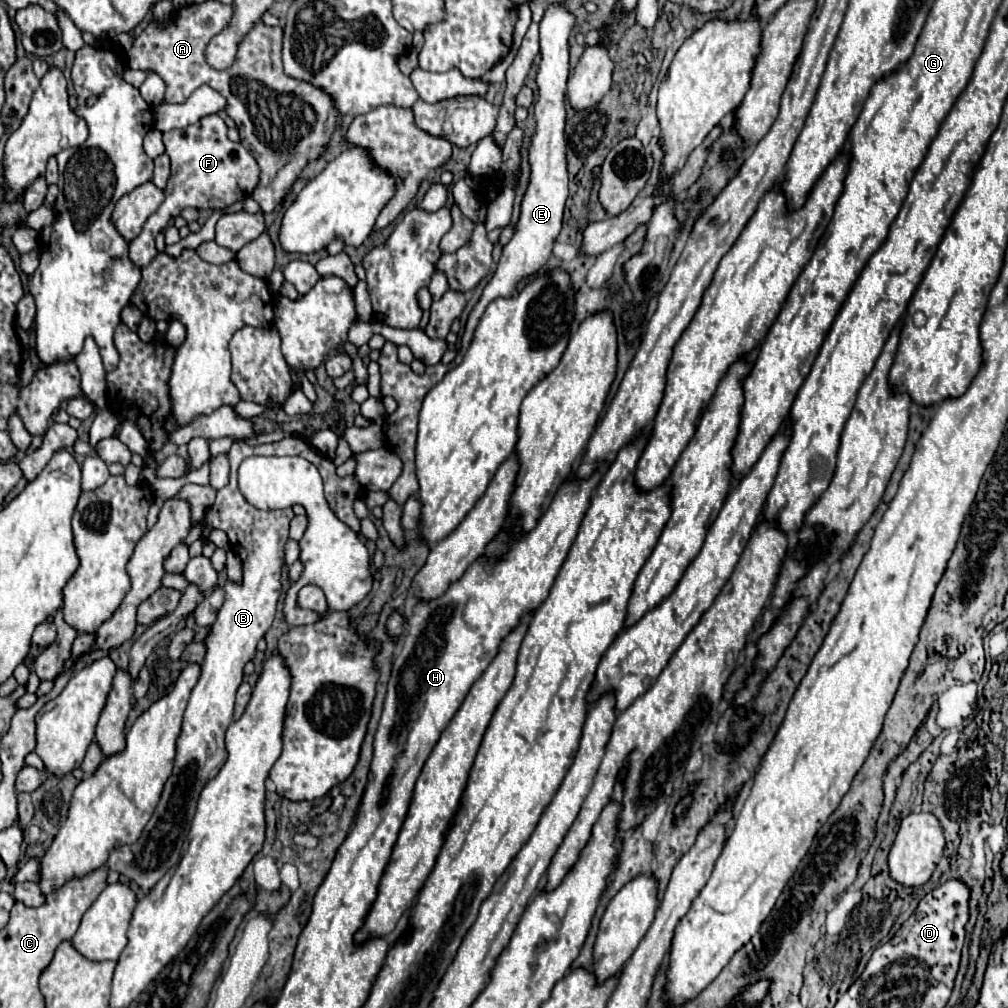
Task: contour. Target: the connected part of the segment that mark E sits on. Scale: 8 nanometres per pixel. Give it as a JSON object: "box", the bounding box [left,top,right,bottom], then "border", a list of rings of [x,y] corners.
{"box":[465,3,575,329],"border":[[[553,3],[547,7],[541,19],[541,65],[537,71],[539,99],[535,103],[535,133],[529,143],[529,185],[521,201],[521,215],[515,225],[511,241],[503,247],[497,271],[487,283],[479,303],[473,307],[465,329],[475,329],[487,305],[497,297],[511,297],[519,279],[529,273],[539,271],[539,267],[549,259],[553,241],[557,239],[563,225],[565,201],[569,197],[569,171],[567,171],[567,141],[565,141],[565,121],[567,121],[567,77],[569,77],[569,35],[575,25],[575,15],[565,3]]]}

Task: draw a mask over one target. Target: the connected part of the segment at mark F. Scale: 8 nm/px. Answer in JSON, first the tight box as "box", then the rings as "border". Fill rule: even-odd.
{"box":[129,115,259,267],"border":[[[207,115],[201,121],[183,127],[183,129],[173,129],[163,133],[163,143],[165,143],[165,153],[171,157],[171,177],[167,181],[165,187],[165,201],[161,203],[161,207],[147,219],[141,235],[137,235],[137,239],[133,239],[129,243],[129,257],[137,267],[147,267],[155,257],[157,257],[157,249],[155,249],[155,235],[159,231],[165,229],[167,221],[171,217],[175,217],[177,213],[181,213],[185,207],[197,207],[197,209],[227,209],[237,201],[245,201],[247,197],[251,197],[251,193],[257,187],[257,179],[259,179],[259,167],[257,161],[253,159],[253,153],[247,151],[241,143],[233,143],[227,137],[227,125],[219,115]]]}

